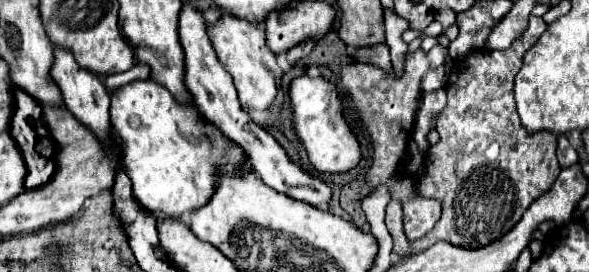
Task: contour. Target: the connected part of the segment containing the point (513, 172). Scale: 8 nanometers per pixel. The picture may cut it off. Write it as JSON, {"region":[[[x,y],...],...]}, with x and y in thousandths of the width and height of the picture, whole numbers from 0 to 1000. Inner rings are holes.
{"region":[[[902,63],[898,107],[891,114],[891,136],[874,158],[874,173],[864,173],[857,188],[803,188],[796,195],[779,239],[769,239],[762,305],[759,305],[759,401],[749,415],[742,445],[742,482],[745,482],[745,518],[728,540],[725,585],[722,585],[722,621],[718,651],[705,665],[705,702],[715,724],[739,724],[752,754],[752,790],[739,842],[732,842],[728,864],[708,879],[708,886],[691,886],[684,857],[684,768],[677,739],[660,739],[657,754],[657,790],[654,790],[654,827],[667,871],[667,930],[674,938],[708,938],[732,908],[739,886],[762,886],[772,908],[786,915],[813,915],[823,908],[844,879],[851,879],[857,857],[864,857],[878,813],[888,798],[891,768],[919,724],[925,702],[935,695],[942,673],[952,614],[942,577],[946,548],[946,504],[932,482],[915,482],[915,489],[898,489],[878,423],[878,386],[871,357],[871,290],[881,268],[888,239],[888,202],[915,151],[922,114],[929,107],[925,77],[919,63]],[[844,526],[851,563],[844,592],[827,592],[823,585],[823,548]]]}

